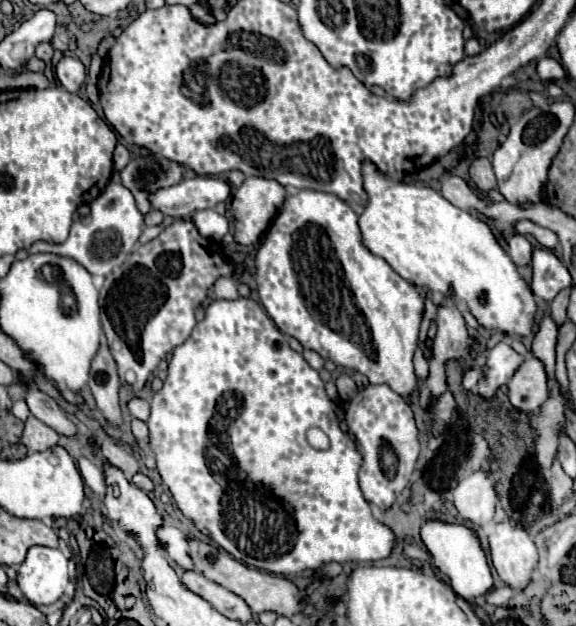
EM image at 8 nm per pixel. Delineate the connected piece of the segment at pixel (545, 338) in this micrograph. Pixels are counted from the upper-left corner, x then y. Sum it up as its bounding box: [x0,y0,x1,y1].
[533,315,557,387]

